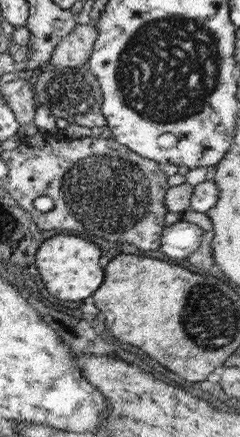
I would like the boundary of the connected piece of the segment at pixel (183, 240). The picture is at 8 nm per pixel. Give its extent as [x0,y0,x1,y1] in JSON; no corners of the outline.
[160,220,203,260]

